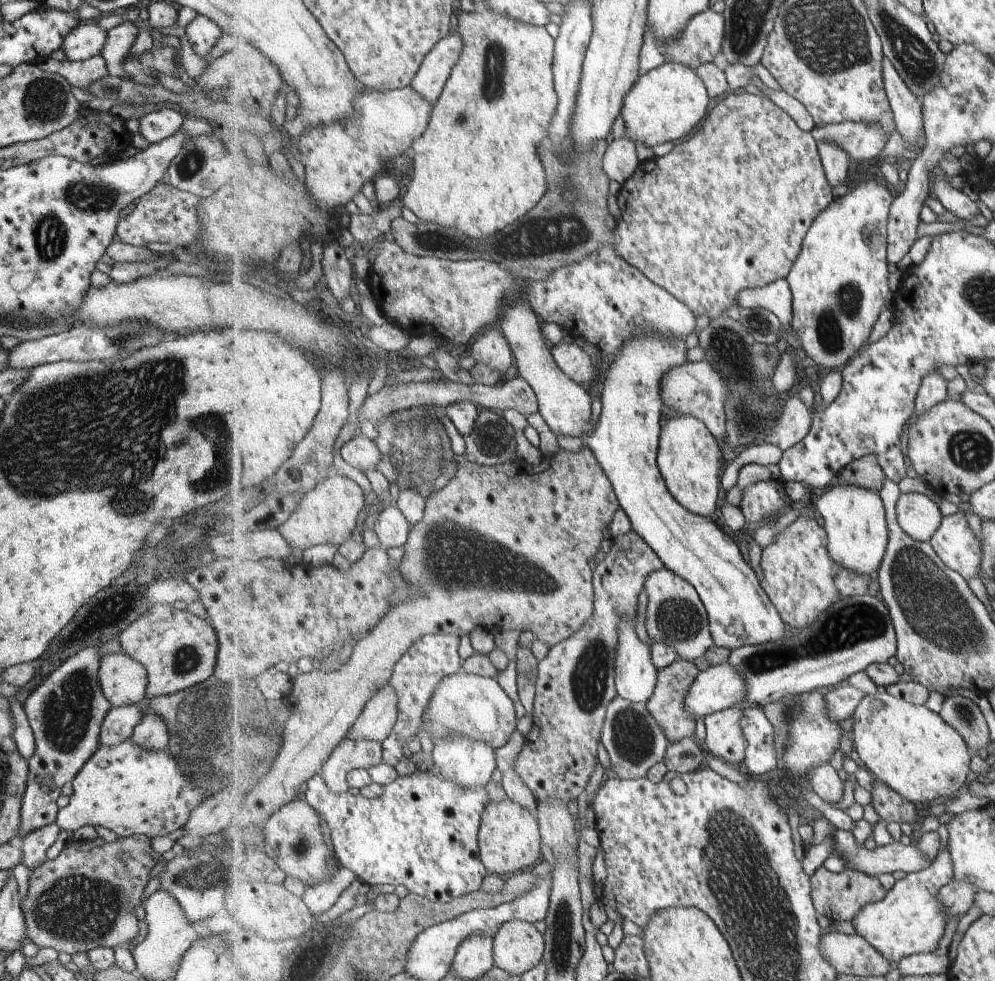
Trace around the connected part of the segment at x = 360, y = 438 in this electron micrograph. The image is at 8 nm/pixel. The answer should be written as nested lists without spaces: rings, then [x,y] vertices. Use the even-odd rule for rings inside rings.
[[[358,433],[341,448],[341,456],[351,467],[361,472],[376,470],[383,458],[384,450],[368,436]]]

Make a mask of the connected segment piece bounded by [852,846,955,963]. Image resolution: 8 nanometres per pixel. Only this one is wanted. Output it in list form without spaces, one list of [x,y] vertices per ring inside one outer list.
[[[948,846],[943,851],[937,851],[927,868],[908,873],[895,883],[882,901],[864,906],[852,920],[855,934],[867,940],[889,962],[899,963],[902,958],[911,955],[935,952],[947,926],[941,890],[955,879],[951,856]]]

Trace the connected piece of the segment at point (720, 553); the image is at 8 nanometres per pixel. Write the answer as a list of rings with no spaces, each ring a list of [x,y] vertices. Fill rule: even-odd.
[[[652,335],[625,342],[602,376],[602,410],[595,430],[586,442],[594,450],[601,466],[609,475],[618,494],[620,506],[629,515],[634,530],[650,543],[651,548],[655,549],[667,568],[687,579],[698,590],[710,618],[710,631],[714,644],[731,650],[747,645],[767,645],[769,642],[782,645],[791,628],[783,620],[782,614],[763,588],[753,568],[745,562],[737,542],[722,530],[713,518],[692,513],[681,506],[668,489],[660,471],[658,454],[665,422],[661,416],[666,410],[661,392],[662,378],[666,376],[668,370],[683,363],[687,363],[687,346],[685,341],[680,339],[671,340]]]

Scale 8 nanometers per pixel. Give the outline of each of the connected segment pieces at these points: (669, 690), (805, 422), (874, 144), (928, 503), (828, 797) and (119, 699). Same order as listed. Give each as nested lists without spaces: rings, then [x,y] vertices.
[[[683,658],[662,668],[658,672],[658,683],[653,696],[647,703],[649,712],[659,721],[659,724],[666,732],[670,743],[684,739],[685,737],[695,738],[695,724],[697,722],[686,709],[686,696],[694,685],[700,672],[692,661]]]
[[[799,393],[791,396],[783,408],[767,442],[780,446],[784,451],[801,442],[811,430],[815,410],[809,406]]]
[[[854,123],[831,124],[814,130],[813,134],[818,142],[833,141],[840,144],[852,158],[852,161],[861,163],[861,160],[879,160],[883,148],[887,146],[888,134],[881,125]]]
[[[903,493],[896,510],[902,529],[916,541],[931,540],[945,514],[931,496],[920,493]]]
[[[827,763],[817,767],[807,779],[807,786],[823,801],[835,805],[845,796],[845,784],[839,778],[839,772]]]
[[[121,651],[103,654],[97,678],[111,707],[137,704],[144,698],[147,672],[141,663]]]

